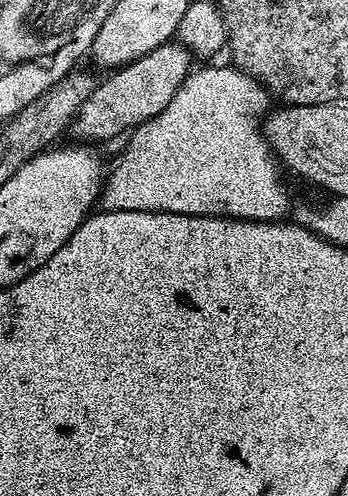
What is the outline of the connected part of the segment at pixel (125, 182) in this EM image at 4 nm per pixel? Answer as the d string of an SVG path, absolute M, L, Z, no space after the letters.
M214 64L203 65L206 66L203 70L195 69L186 77L176 96L168 100L164 112L134 127L122 159L105 179L100 195L102 210L199 214L213 218L243 218L246 222L276 222L287 217L290 194L282 183L279 159L266 142L260 122L254 119L257 114L265 115L271 109L270 91L233 64L210 65Z

